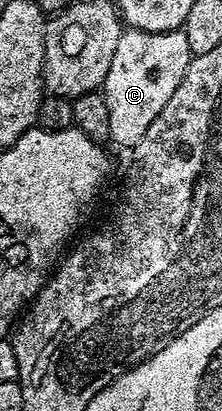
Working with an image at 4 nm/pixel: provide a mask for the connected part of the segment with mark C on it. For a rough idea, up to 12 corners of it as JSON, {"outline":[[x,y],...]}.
{"outline":[[182,30],[124,31],[101,93],[134,149],[181,86]]}

